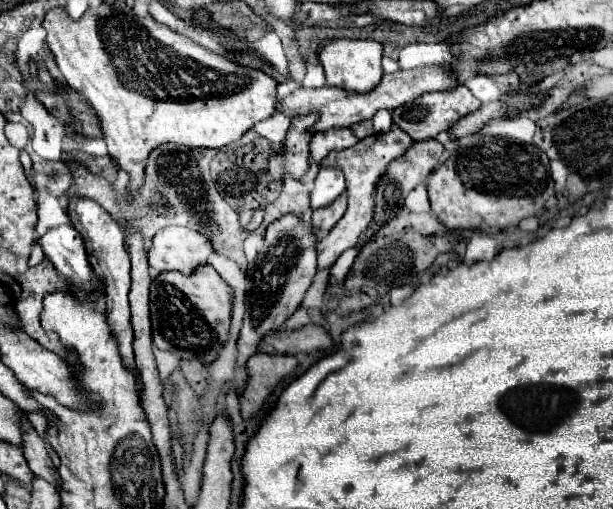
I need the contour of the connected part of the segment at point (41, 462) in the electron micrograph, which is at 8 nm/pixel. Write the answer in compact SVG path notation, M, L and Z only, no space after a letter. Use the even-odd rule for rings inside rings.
M28 418L22 420L22 428L24 428L24 458L30 466L30 470L38 476L38 478L46 478L50 484L58 486L62 480L58 476L58 470L52 466L48 450L46 450L46 442L36 434L36 430L32 428L32 424L28 422Z

